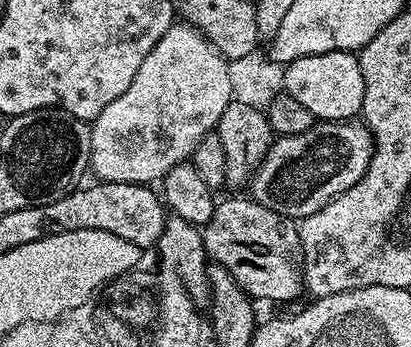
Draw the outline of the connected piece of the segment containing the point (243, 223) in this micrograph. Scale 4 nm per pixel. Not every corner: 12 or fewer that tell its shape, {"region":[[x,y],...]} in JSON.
{"region":[[250,197],[216,202],[207,258],[252,300],[301,295],[284,220]]}

